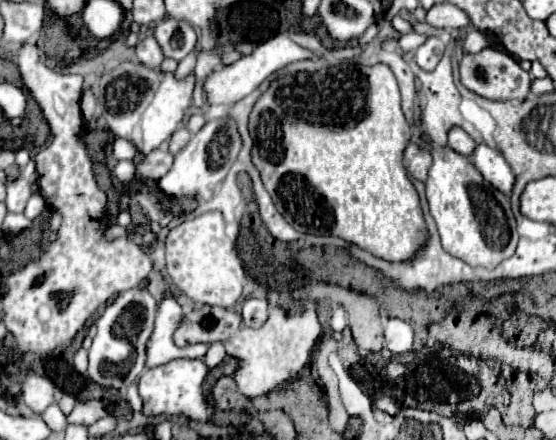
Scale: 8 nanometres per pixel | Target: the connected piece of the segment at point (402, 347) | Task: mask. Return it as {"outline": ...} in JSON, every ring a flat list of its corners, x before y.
{"outline":[[390,319,390,325,386,327,386,347,398,355,398,353,406,353,412,349,412,337,410,337,410,329,406,333,406,323,398,321,398,319]]}

